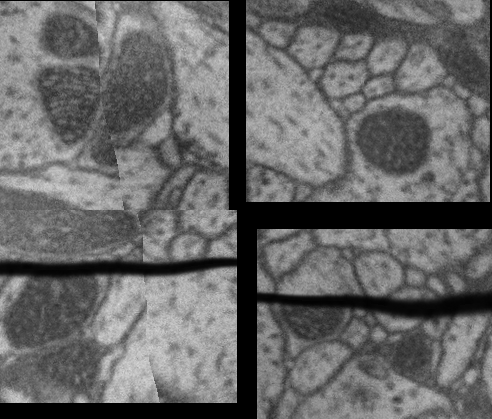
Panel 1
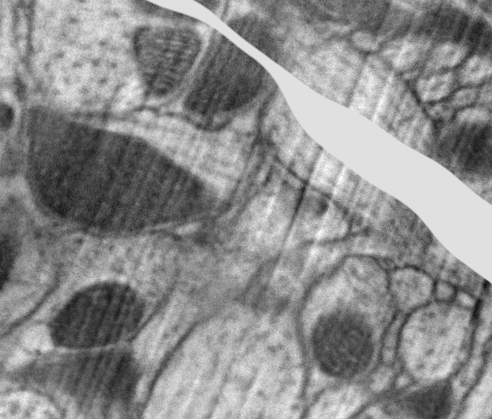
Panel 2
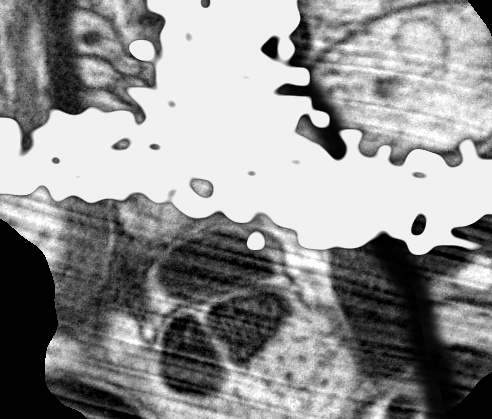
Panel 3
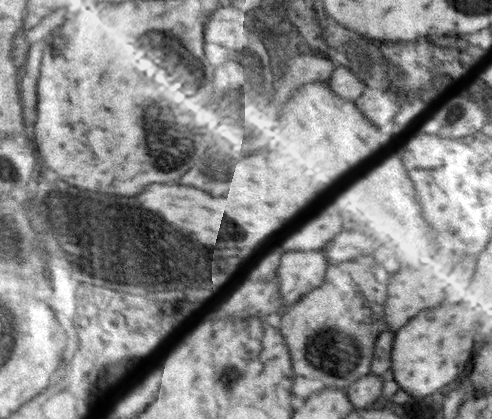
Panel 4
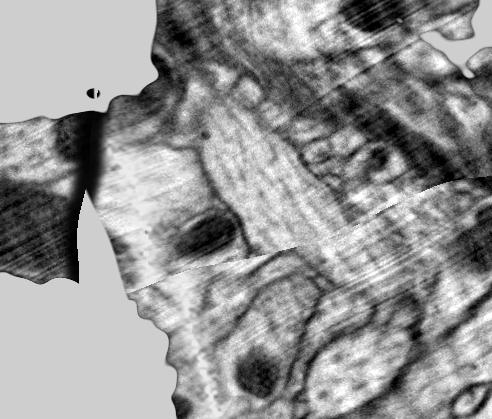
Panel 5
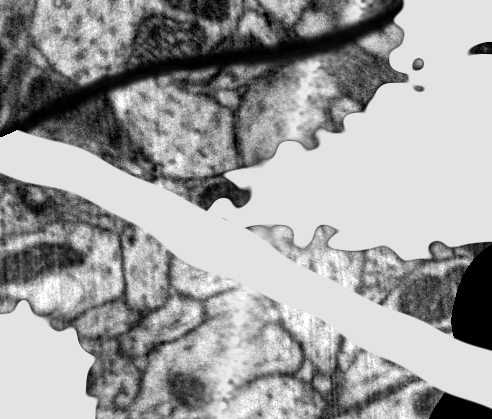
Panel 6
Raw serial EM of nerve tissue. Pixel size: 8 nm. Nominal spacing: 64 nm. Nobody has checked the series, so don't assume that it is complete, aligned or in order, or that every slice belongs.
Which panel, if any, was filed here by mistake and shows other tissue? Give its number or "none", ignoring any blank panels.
none

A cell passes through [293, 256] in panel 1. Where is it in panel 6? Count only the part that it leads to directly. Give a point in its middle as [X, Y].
[183, 314]

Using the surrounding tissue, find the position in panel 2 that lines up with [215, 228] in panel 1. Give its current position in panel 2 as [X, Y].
[278, 246]

